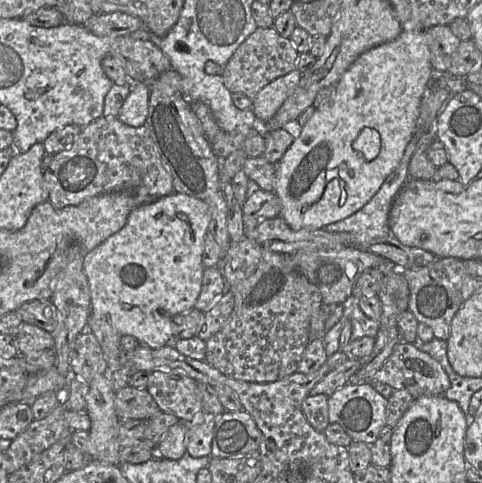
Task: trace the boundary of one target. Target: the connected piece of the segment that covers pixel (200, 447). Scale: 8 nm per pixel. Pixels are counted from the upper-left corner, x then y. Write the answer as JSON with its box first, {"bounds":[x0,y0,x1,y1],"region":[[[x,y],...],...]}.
{"bounds":[186,411,217,458],"region":[[[201,411],[187,423],[186,453],[192,458],[210,456],[217,418]]]}

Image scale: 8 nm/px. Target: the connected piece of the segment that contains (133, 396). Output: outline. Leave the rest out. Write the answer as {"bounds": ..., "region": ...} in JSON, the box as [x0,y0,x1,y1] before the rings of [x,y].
{"bounds":[115,386,160,422],"region":[[[126,386],[115,394],[115,411],[121,422],[148,420],[160,412],[147,390]]]}

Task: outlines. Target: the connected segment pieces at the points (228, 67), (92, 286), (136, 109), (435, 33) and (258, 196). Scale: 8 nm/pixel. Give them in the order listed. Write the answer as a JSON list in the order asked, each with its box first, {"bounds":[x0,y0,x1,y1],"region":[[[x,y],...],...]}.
[{"bounds":[222,26,299,99],"region":[[[272,26],[257,28],[235,50],[225,65],[222,78],[231,93],[242,93],[254,99],[262,88],[297,67],[299,53],[289,38],[281,36]]]},{"bounds":[84,193,211,349],"region":[[[173,193],[143,204],[128,216],[126,225],[84,258],[84,272],[91,295],[91,314],[105,319],[120,335],[135,337],[140,345],[160,349],[171,344],[182,319],[200,296],[203,274],[204,239],[211,220],[209,206],[202,200]]]},{"bounds":[118,82,150,127],"region":[[[132,82],[132,89],[118,114],[118,120],[130,127],[145,125],[149,109],[150,84]]]},{"bounds":[427,25,461,72],"region":[[[437,25],[427,30],[427,41],[433,69],[448,72],[452,54],[461,40],[452,33],[449,25]]]},{"bounds":[243,189,281,233],"region":[[[259,189],[243,206],[244,233],[255,229],[262,221],[280,216],[281,202],[275,192]]]}]

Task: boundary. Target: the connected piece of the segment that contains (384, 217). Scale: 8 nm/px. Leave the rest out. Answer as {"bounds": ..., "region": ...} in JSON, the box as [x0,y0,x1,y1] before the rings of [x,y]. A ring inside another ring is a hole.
{"bounds":[323,137,418,250],"region":[[[411,137],[397,168],[386,178],[379,191],[364,207],[343,220],[326,225],[323,229],[330,233],[346,232],[354,235],[356,237],[356,248],[361,250],[366,250],[372,244],[372,240],[387,237],[391,234],[389,228],[390,208],[395,197],[409,179],[409,164],[418,144],[416,137]]]}

